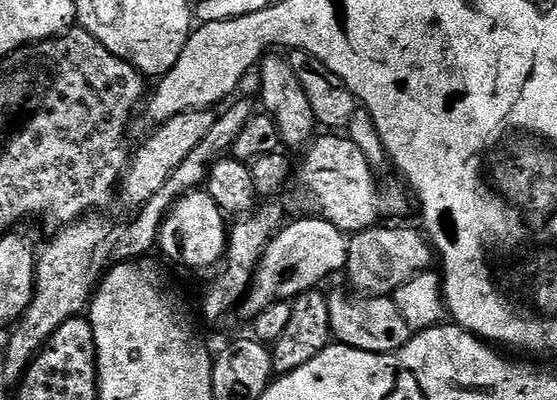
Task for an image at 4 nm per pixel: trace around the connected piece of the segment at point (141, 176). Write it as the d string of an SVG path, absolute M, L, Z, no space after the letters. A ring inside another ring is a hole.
M194 108L192 112L182 112L173 118L169 118L164 124L154 129L155 133L144 142L143 146L134 153L129 167L123 174L121 187L123 187L123 200L132 204L132 209L138 210L169 182L169 178L175 170L185 161L189 154L193 153L202 139L213 129L216 113L211 110Z

